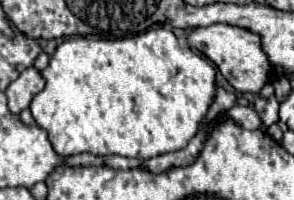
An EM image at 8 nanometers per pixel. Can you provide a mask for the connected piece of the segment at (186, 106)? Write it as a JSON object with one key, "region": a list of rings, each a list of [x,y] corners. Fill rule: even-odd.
{"region":[[[158,26],[154,30],[148,30],[148,32],[141,32],[131,38],[115,38],[106,39],[95,36],[74,36],[70,40],[64,40],[56,52],[52,54],[50,58],[50,64],[46,70],[42,70],[42,76],[46,80],[46,86],[42,92],[38,92],[30,104],[30,110],[32,110],[32,116],[36,120],[36,124],[40,128],[44,128],[48,132],[48,140],[52,144],[52,148],[60,154],[60,156],[72,156],[72,154],[82,154],[82,152],[88,152],[88,154],[94,154],[94,156],[124,156],[124,158],[140,158],[140,160],[146,160],[146,158],[152,158],[152,156],[160,156],[160,154],[166,154],[166,152],[176,152],[178,148],[184,148],[188,144],[190,138],[194,138],[194,134],[198,132],[214,96],[216,96],[216,70],[214,66],[200,54],[192,52],[190,48],[182,48],[178,44],[178,38],[174,36],[172,30],[164,28],[164,26]]]}

